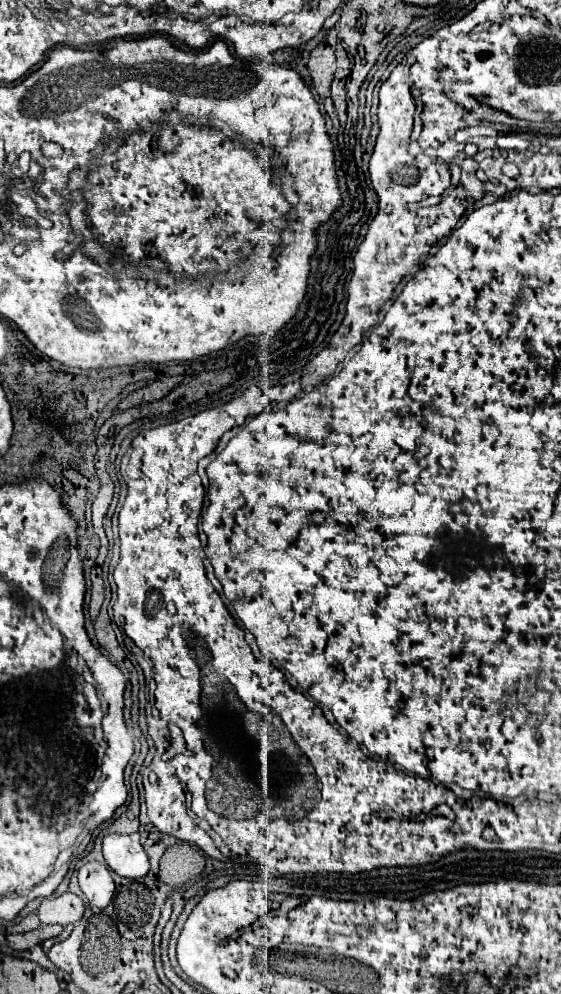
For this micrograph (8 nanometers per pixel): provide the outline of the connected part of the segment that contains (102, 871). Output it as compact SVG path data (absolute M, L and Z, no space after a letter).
M86 862L78 870L78 882L88 902L96 908L106 908L114 896L114 880L112 872L106 864Z

